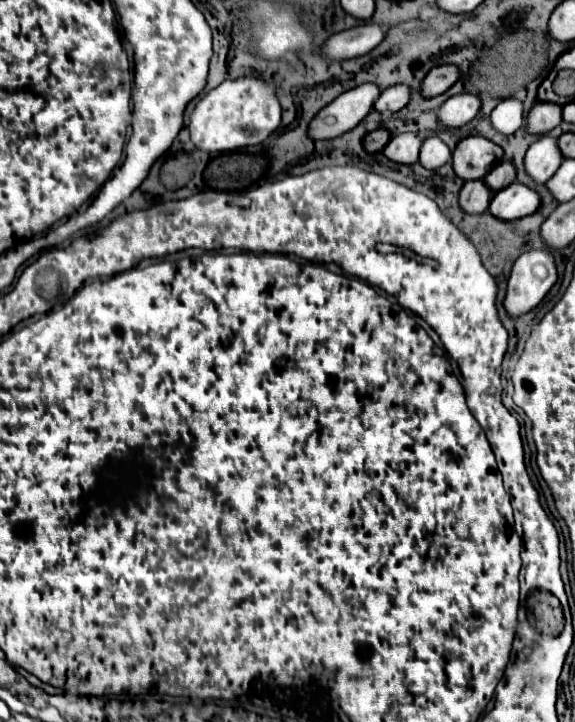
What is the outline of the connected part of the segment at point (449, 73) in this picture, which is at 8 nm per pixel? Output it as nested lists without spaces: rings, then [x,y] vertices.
[[[438,65],[438,67],[430,69],[430,73],[426,75],[426,79],[422,83],[422,91],[424,91],[426,97],[442,95],[458,79],[460,79],[460,69],[456,65]]]

